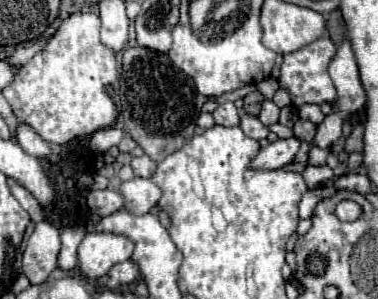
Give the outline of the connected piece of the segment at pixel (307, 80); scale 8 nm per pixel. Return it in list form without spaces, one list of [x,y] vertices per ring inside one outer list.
[[[320,37],[314,43],[302,47],[296,53],[284,55],[282,71],[280,71],[280,85],[290,91],[292,105],[300,107],[304,103],[334,103],[338,99],[336,87],[328,75],[328,63],[336,53],[336,45],[330,41],[330,37]]]

